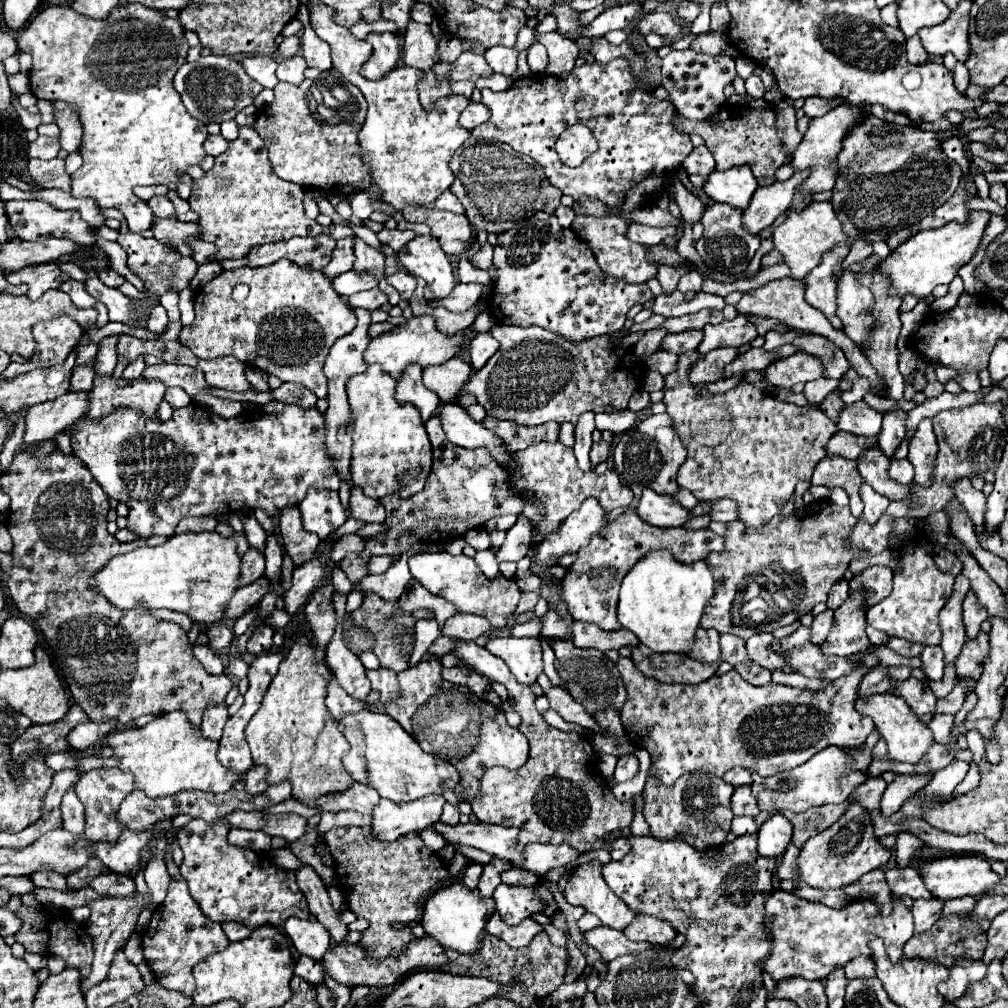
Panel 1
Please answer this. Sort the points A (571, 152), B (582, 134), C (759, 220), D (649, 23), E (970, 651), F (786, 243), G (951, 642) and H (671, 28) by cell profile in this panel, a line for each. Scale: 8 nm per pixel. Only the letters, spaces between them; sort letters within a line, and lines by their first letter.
A B
C
D H
E
F
G

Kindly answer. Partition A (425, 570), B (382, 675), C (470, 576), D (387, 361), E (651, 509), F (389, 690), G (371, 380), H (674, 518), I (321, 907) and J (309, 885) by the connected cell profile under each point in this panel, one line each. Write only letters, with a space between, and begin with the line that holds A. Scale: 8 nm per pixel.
A C
B F
D
E H
G
I J

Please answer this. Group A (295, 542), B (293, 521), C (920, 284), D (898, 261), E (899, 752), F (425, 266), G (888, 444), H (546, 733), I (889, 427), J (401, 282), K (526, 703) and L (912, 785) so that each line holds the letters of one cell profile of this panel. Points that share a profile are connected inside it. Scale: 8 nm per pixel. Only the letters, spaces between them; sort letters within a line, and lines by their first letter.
A B
C D
E
F
G I
H K
J
L

